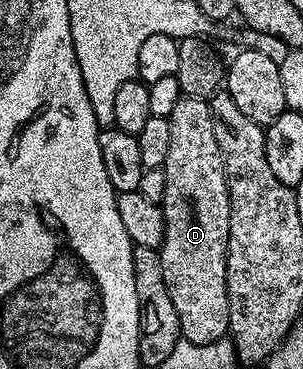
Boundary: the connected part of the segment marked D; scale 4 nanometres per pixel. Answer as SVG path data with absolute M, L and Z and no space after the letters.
M180 96L177 107L170 115L173 135L169 142L169 155L165 155L165 195L163 210L163 244L159 246L161 275L165 275L165 287L173 308L177 311L182 340L194 345L213 345L229 333L229 291L227 290L227 244L229 235L229 211L231 200L227 190L227 172L221 159L221 147L213 135L213 115L210 104L201 97Z

